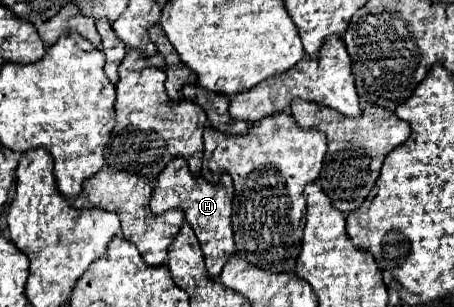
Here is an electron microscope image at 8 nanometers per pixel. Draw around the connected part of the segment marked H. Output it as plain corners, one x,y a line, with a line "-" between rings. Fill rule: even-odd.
180,157
170,161
170,165
160,173
160,177
154,183
154,191
152,191
150,211
154,215
160,215
168,209
182,209
184,211
184,217
186,217
188,225
194,229
194,233
196,233
196,237
202,245
208,277
214,279
214,281
220,277
220,271
222,271
224,263
236,253
232,225
230,225
233,197
234,187
232,187
232,181
228,177
226,177
226,187
222,183
210,185
202,177
194,177
188,171
188,163

